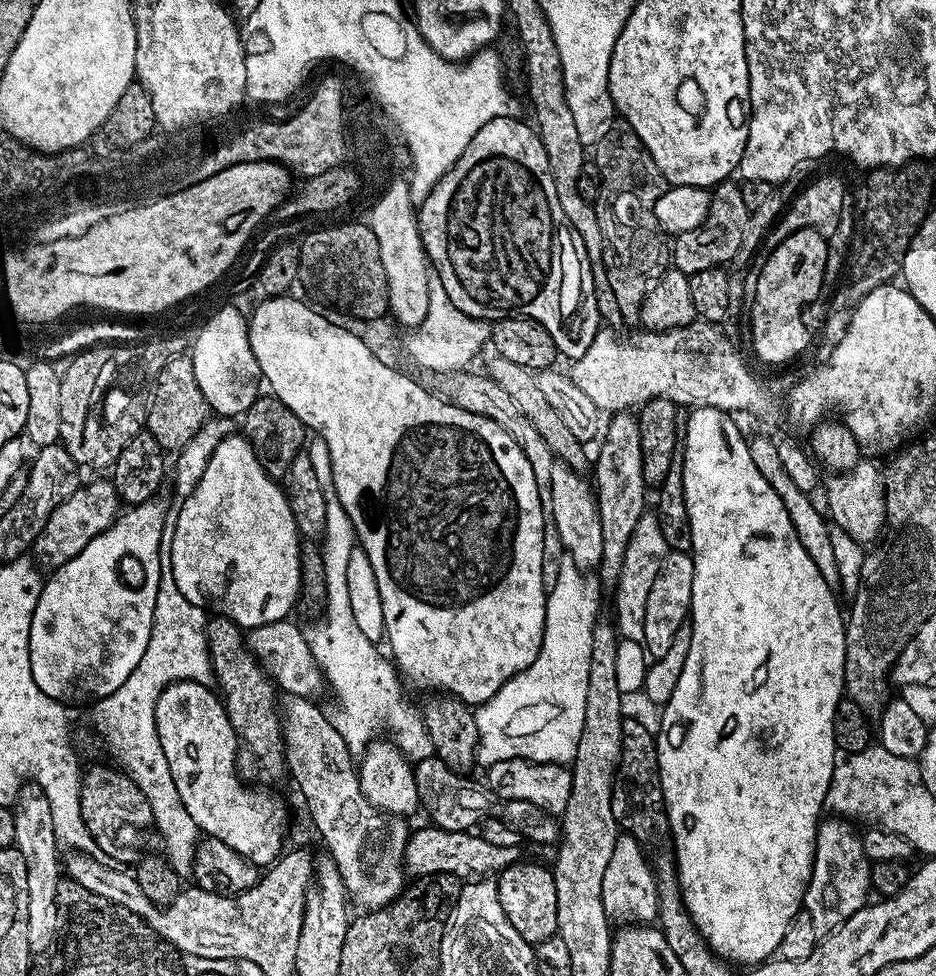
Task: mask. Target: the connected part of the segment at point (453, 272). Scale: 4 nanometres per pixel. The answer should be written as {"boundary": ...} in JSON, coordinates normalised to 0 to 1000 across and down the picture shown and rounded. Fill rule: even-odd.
{"boundary":[[[527,119],[524,125],[519,125],[519,129],[515,129],[515,133],[511,133],[511,137],[506,137],[502,150],[498,150],[489,166],[485,166],[475,175],[479,177],[463,191],[462,198],[453,205],[453,210],[450,208],[447,213],[449,243],[464,276],[465,286],[472,289],[476,301],[481,301],[481,309],[485,309],[485,314],[489,314],[494,322],[502,322],[506,326],[522,330],[546,324],[561,324],[564,320],[564,295],[594,295],[594,291],[598,291],[598,275],[594,275],[594,270],[598,270],[598,252],[605,242],[605,226],[600,211],[596,211],[596,195],[592,195],[592,182],[588,178],[588,166],[583,166],[583,154],[569,128],[559,127],[558,124],[559,122],[550,119]]]}

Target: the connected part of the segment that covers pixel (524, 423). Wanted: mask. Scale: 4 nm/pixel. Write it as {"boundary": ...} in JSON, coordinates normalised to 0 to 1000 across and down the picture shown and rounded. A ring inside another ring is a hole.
{"boundary":[[[493,379],[473,382],[469,386],[469,405],[479,413],[489,416],[502,424],[517,426],[520,430],[527,430],[529,434],[536,436],[545,445],[545,449],[549,449],[549,453],[553,453],[558,465],[562,465],[562,469],[568,474],[571,490],[575,494],[575,514],[579,514],[579,598],[581,607],[584,608],[592,605],[593,597],[596,596],[599,574],[605,569],[599,551],[596,549],[595,537],[591,531],[592,510],[590,509],[589,481],[592,474],[591,468],[587,466],[587,461],[582,451],[579,449],[579,445],[575,445],[575,441],[571,441],[571,432],[566,432],[566,428],[562,428],[562,424],[558,424],[558,419],[553,416],[553,412],[549,412],[549,408],[545,408],[545,403],[542,400],[536,400],[536,395],[532,395],[532,391],[528,391],[525,385],[520,383],[512,385],[511,382],[504,380]]]}

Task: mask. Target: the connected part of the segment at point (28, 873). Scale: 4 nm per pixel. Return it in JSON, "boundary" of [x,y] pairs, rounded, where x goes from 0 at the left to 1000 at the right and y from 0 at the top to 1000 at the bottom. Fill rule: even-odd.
{"boundary":[[[37,801],[27,802],[15,825],[15,835],[15,869],[16,872],[21,872],[21,877],[26,880],[24,903],[28,926],[30,922],[30,942],[25,944],[25,949],[28,950],[29,960],[32,961],[32,973],[35,977],[42,977],[49,974],[60,963],[60,926],[62,930],[66,881],[62,875],[60,878],[62,862],[58,855],[58,838],[53,838],[53,822]]]}

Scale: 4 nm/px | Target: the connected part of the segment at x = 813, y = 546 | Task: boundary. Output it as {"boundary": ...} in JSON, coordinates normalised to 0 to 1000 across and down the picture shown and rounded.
{"boundary":[[[809,445],[799,451],[799,460],[806,477],[810,477],[810,486],[814,486],[814,490],[818,490],[818,494],[823,494],[827,506],[831,506],[831,510],[835,510],[835,518],[840,518],[840,527],[844,527],[844,535],[848,539],[861,568],[865,568],[865,572],[870,572],[870,580],[874,580],[878,592],[882,592],[885,598],[896,599],[895,581],[892,579],[890,560],[887,557],[887,537],[881,526],[879,524],[876,526],[868,517],[869,509],[864,505],[853,502],[851,496],[840,487],[840,482],[835,478],[835,469],[831,469],[828,450],[819,451],[816,445]]]}

